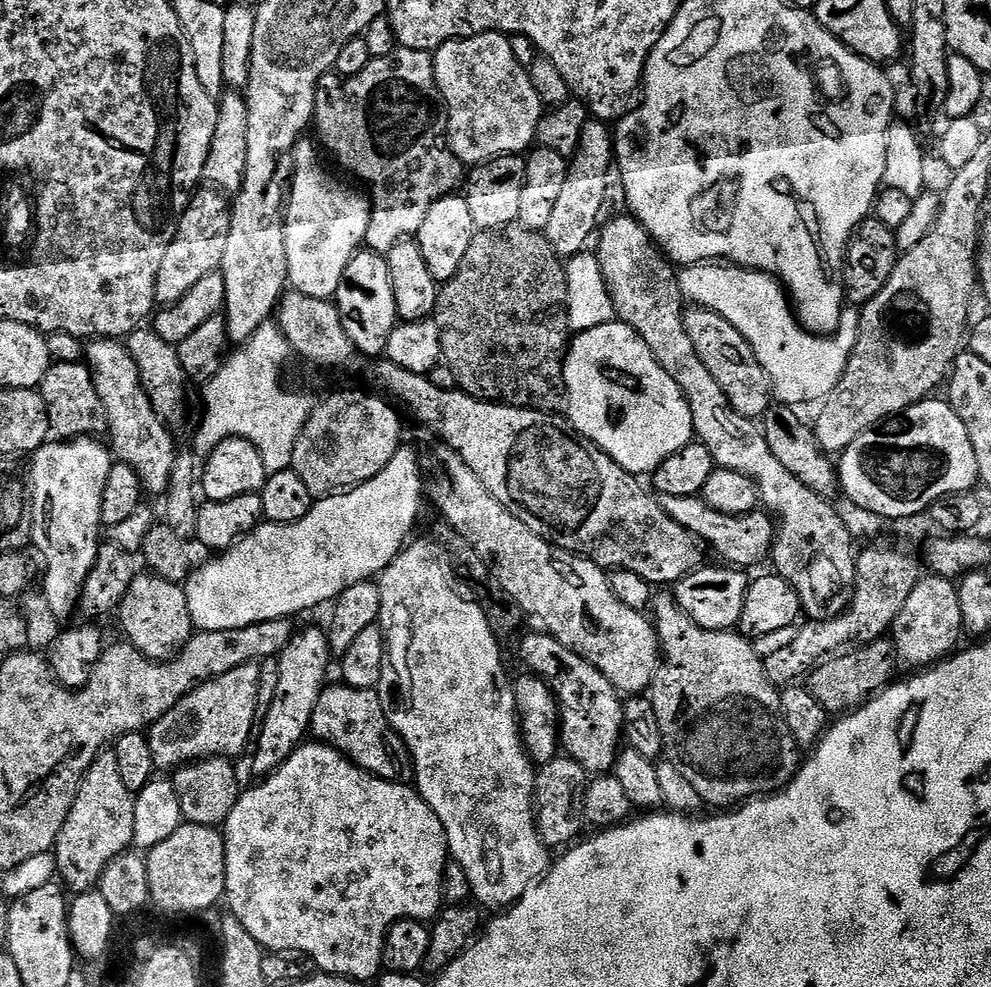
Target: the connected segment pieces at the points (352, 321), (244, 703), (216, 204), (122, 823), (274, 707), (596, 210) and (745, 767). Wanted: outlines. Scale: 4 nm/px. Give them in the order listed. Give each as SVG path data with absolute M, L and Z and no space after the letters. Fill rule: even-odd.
M371 250L357 252L350 266L346 266L346 274L338 286L334 300L353 349L357 353L365 352L371 358L387 353L388 339L398 323L394 286L390 282L387 259L381 253Z
M259 663L238 666L238 670L230 670L230 674L216 676L205 684L193 688L191 692L176 701L176 704L165 711L164 715L151 725L147 733L150 750L156 759L157 769L170 768L176 770L181 766L197 760L209 758L237 758L248 748L248 743L253 743L254 733L258 728L258 712L256 707L262 703L260 695L260 669Z
M211 186L197 191L190 206L184 211L184 217L180 219L180 231L177 232L174 242L170 242L166 258L162 258L162 270L158 272L156 283L157 305L179 303L190 294L190 290L194 290L200 279L219 269L226 254L226 242L230 239L231 221L230 200L225 193Z
M115 751L101 752L80 783L80 792L54 849L59 879L69 889L72 887L73 893L93 891L103 881L112 863L137 843L135 804L133 792L126 782L122 782L122 770L118 768Z
M308 628L305 632L297 631L280 653L278 664L284 671L281 671L278 678L275 697L269 703L273 704L269 706L265 716L263 713L262 727L258 732L262 767L268 768L267 770L279 768L292 752L305 743L312 727L314 706L318 706L318 698L329 683L328 667L331 666L332 659L334 653L329 633L325 629L323 632L320 628ZM287 668L292 672L287 672Z
M589 119L582 130L576 153L570 158L566 182L562 185L562 195L558 197L558 206L554 206L550 222L546 222L543 230L557 256L571 258L578 255L589 247L588 239L597 235L598 225L601 223L600 215L603 214L604 203L608 200L608 175L611 172L613 175L615 159L613 129L603 120Z
M657 595L654 600L654 613L656 612L656 616L654 615L654 627L656 629L656 634L660 638L660 646L663 652L662 663L660 665L659 670L656 672L656 678L652 682L652 687L650 689L650 697L652 696L652 704L650 704L650 710L655 713L658 718L658 724L660 729L662 730L662 738L664 739L664 756L666 760L672 763L674 766L678 768L683 774L684 777L688 781L690 781L691 785L698 790L698 794L701 795L703 803L705 805L710 806L713 804L713 809L716 810L731 810L747 801L755 800L759 797L769 795L774 792L780 791L781 788L787 788L788 784L792 779L796 776L796 773L800 770L800 765L802 763L802 749L799 742L794 738L794 734L790 730L790 726L786 726L786 718L784 717L784 708L780 705L780 692L778 691L777 685L773 684L770 677L766 674L766 670L764 669L764 661L756 652L755 643L749 637L741 636L739 631L729 630L726 632L715 632L714 630L706 630L702 626L698 626L694 621L690 618L690 614L686 614L683 609L680 608L680 605L676 602L675 599L671 595L668 596L660 596Z

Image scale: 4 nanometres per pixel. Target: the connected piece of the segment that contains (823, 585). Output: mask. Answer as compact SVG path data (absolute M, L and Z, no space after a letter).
M631 214L623 215L614 217L608 225L605 223L598 232L600 265L604 281L608 283L608 291L612 294L616 316L642 337L646 346L650 346L657 362L670 373L674 382L678 382L682 394L688 399L695 439L708 447L719 467L741 472L756 481L760 490L760 504L775 519L776 516L780 519L780 529L777 527L774 532L774 551L770 560L771 563L776 563L775 571L789 580L800 596L803 615L808 620L833 620L835 616L844 615L852 604L852 595L856 593L857 553L854 548L852 552L852 532L848 529L847 522L836 513L832 502L806 487L778 462L778 458L771 453L770 446L767 445L761 425L755 419L738 414L732 409L732 403L726 398L722 386L714 382L714 374L706 370L698 350L694 350L694 342L690 342L686 315L684 316L686 299L677 269L639 220Z

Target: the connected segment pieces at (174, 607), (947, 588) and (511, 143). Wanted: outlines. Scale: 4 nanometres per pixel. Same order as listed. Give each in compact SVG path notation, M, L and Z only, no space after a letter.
M155 574L136 576L134 586L130 586L130 594L120 608L118 619L124 623L127 643L157 662L171 661L174 653L183 649L194 635L187 591L181 585L171 584Z
M935 574L921 577L893 624L892 641L899 665L917 672L939 663L959 647L960 636L964 634L962 624L957 585L949 577Z
M487 32L465 40L446 42L436 49L432 65L440 99L446 109L448 149L459 158L461 164L479 166L499 156L524 154L537 143L536 131L546 108L540 103L538 90L534 90L531 71L524 68L518 58L514 58L514 50L510 50L505 33Z

